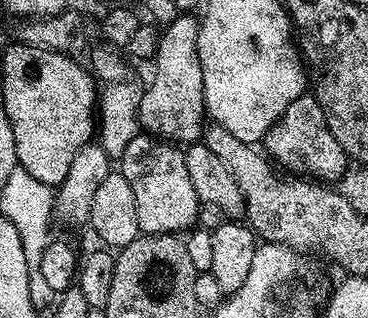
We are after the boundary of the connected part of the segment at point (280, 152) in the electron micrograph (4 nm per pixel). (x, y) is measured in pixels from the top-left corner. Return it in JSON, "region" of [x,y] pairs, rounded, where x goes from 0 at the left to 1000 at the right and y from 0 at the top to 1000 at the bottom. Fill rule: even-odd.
{"region":[[[842,289],[793,314],[793,327],[783,327],[777,349],[739,390],[717,437],[717,472],[758,525],[791,522],[799,531],[791,538],[818,541],[859,566],[927,563],[946,531],[935,465],[924,465],[913,428],[902,428],[864,311]]]}

